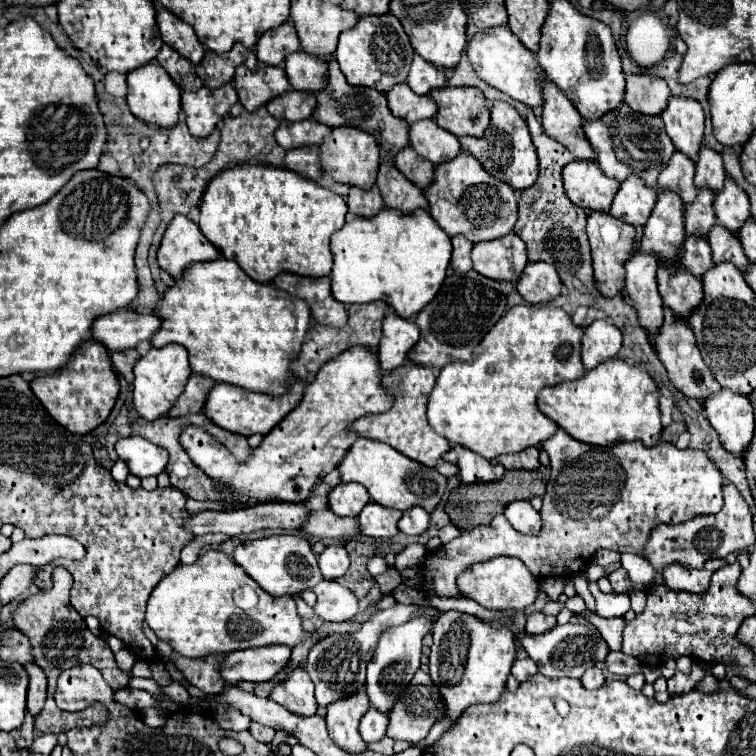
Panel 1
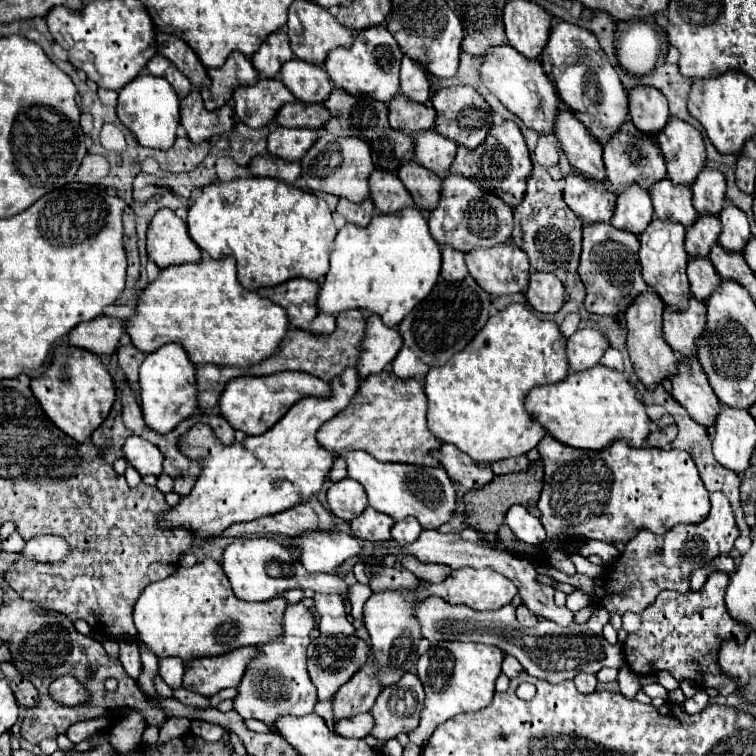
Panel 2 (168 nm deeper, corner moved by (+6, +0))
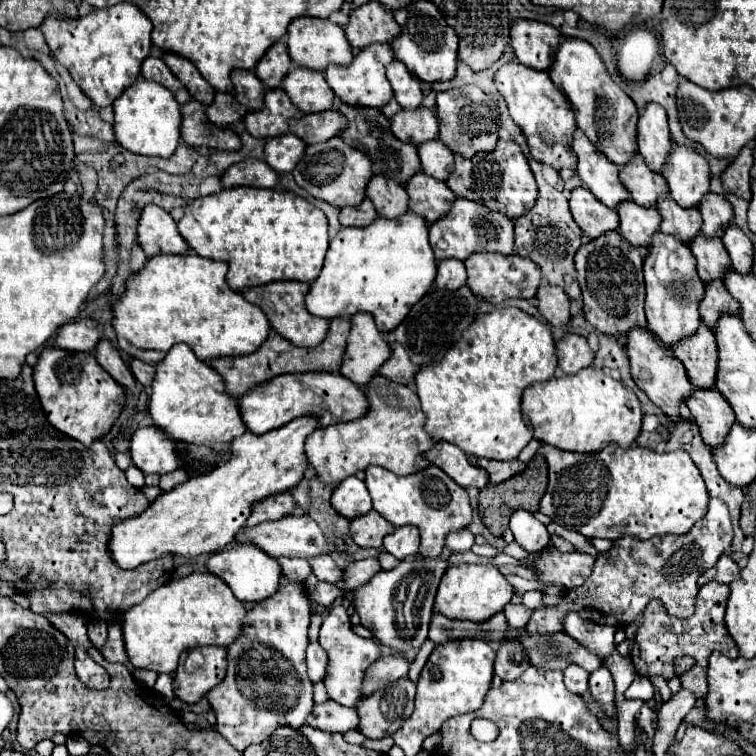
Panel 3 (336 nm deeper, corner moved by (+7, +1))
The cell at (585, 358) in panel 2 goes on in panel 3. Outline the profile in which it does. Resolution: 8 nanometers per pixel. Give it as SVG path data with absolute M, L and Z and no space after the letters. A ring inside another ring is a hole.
M567 333L561 341L557 341L557 359L563 373L577 373L593 363L595 351L589 347L587 337Z

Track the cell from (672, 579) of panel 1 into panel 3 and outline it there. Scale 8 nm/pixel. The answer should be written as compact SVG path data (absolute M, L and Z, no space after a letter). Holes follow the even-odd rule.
M721 555L719 557L719 561L717 561L717 565L713 567L713 569L707 569L705 573L701 573L701 577L699 577L699 585L705 585L707 581L719 581L719 583L731 583L731 581L735 581L739 577L739 569L737 569L737 563L731 559L731 557L727 557L727 555Z

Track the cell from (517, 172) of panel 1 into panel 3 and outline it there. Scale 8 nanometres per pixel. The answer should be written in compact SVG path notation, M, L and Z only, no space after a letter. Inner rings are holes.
M499 139L497 147L493 151L475 153L471 159L461 157L457 153L455 155L455 169L445 183L449 185L449 189L457 197L481 201L491 211L499 211L499 213L507 215L509 219L517 219L523 213L527 213L537 199L535 177L529 169L525 153L521 151L519 143L515 143L513 139L509 139L509 141Z

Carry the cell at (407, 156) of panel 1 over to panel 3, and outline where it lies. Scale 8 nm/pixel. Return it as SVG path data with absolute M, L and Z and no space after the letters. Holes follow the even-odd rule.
M423 171L415 173L405 183L405 189L411 199L409 209L427 219L427 223L441 219L455 201L455 193L445 185L445 181L437 181Z

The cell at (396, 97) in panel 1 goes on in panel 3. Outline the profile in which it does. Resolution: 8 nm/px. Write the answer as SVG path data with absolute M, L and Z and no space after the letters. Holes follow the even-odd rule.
M417 107L417 109L401 109L391 117L391 131L397 139L411 145L421 145L439 135L439 121L433 109Z

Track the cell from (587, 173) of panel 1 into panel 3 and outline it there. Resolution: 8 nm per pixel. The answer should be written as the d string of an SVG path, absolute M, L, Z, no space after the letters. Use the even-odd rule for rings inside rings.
M577 187L571 191L569 207L575 217L575 223L581 227L585 235L589 235L589 239L595 239L605 231L619 227L617 211L597 201L595 195L585 187Z

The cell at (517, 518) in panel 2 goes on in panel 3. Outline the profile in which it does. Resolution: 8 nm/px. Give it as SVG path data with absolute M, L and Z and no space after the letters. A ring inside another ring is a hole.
M529 511L513 513L509 521L509 529L515 535L515 541L529 553L541 551L549 543L549 533L541 521L537 521Z

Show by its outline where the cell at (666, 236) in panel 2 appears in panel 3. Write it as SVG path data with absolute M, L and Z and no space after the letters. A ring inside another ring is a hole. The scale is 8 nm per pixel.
M657 231L643 261L643 273L647 287L647 329L651 329L651 333L657 333L657 337L665 341L667 347L683 337L693 335L699 327L697 307L703 297L703 281L697 277L693 253L689 253L689 247L681 243L679 237Z

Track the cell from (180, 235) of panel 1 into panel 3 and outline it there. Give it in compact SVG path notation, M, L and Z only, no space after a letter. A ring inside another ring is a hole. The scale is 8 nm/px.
M145 205L137 229L137 239L147 257L161 253L189 253L189 245L181 237L177 223L159 205Z

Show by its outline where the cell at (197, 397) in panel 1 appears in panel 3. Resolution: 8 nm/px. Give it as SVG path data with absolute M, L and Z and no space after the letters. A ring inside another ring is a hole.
M347 317L333 319L327 337L317 347L297 347L291 341L279 337L275 331L271 331L271 335L267 337L267 341L255 353L245 355L245 357L211 359L209 365L223 377L225 391L231 397L237 399L245 391L249 391L253 385L269 381L269 377L275 377L275 375L281 375L281 373L305 373L305 371L329 371L329 373L333 371L333 373L339 373L349 333L351 333L351 323L349 323Z

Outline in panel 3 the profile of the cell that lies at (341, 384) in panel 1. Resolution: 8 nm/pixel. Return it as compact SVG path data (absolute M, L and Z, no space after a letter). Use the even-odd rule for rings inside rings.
M305 415L277 427L277 431L273 429L263 435L247 431L245 435L235 437L225 463L209 473L195 475L169 493L159 495L147 511L113 527L109 541L113 561L123 569L135 569L165 553L195 557L201 553L221 551L243 529L257 501L287 493L305 479L309 459L303 445L307 435L317 427L319 419Z

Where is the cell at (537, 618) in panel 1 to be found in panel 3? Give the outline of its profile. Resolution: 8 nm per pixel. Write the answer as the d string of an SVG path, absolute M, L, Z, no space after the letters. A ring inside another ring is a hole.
M509 603L505 605L503 609L505 617L507 617L507 623L513 627L513 629L525 629L527 621L531 619L531 609L527 609L525 605L515 605L515 603Z

